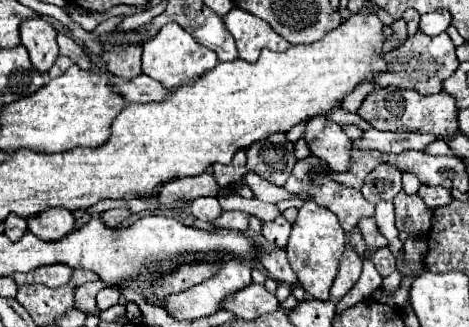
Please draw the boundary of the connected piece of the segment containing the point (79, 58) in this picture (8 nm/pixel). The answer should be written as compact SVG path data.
M58 33L58 47L60 47L60 55L70 57L80 69L90 69L90 57L88 57L88 53L68 33Z

